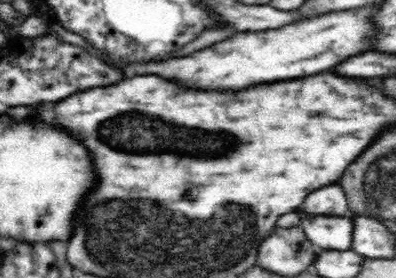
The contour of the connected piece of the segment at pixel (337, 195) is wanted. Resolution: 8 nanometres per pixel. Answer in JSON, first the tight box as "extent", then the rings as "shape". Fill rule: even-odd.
{"extent":[304,185,349,217],"shape":[[[326,185],[322,189],[312,191],[306,201],[304,210],[310,216],[336,216],[344,217],[349,215],[348,199],[340,185]]]}

